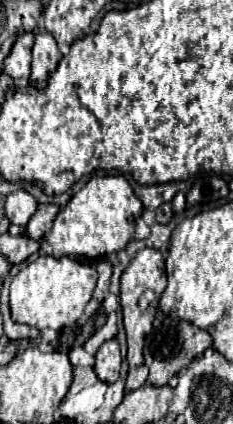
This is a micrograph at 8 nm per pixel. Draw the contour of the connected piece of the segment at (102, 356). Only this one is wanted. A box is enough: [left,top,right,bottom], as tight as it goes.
[95,340,121,382]

